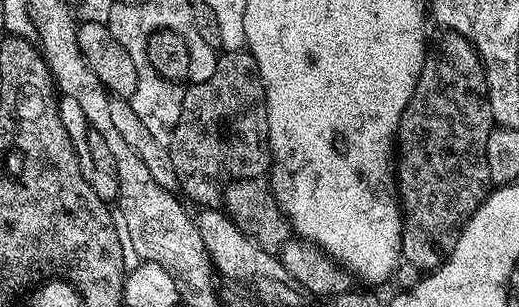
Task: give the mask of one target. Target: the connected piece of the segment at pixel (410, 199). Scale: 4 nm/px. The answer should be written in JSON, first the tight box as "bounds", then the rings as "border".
{"bounds":[395,30,494,274],"border":[[[445,30],[437,41],[428,45],[425,61],[413,96],[401,115],[395,141],[395,179],[403,219],[401,254],[403,260],[428,274],[441,267],[455,250],[465,224],[491,191],[487,170],[487,138],[494,123],[485,81],[485,66],[472,42],[458,32]]]}

